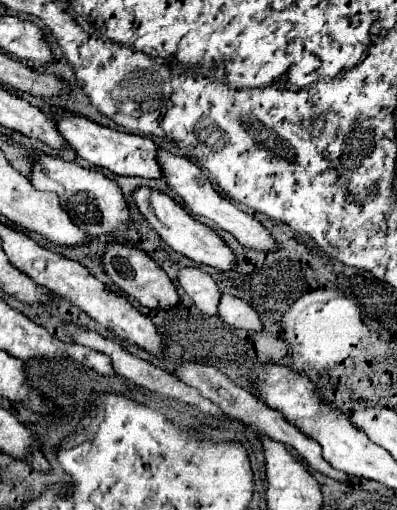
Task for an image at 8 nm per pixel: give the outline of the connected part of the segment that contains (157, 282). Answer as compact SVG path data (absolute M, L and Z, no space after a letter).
M108 244L104 254L104 270L114 280L114 284L124 290L128 296L138 300L146 308L160 308L160 310L172 310L180 304L180 296L168 274L142 250L130 246L130 244Z

